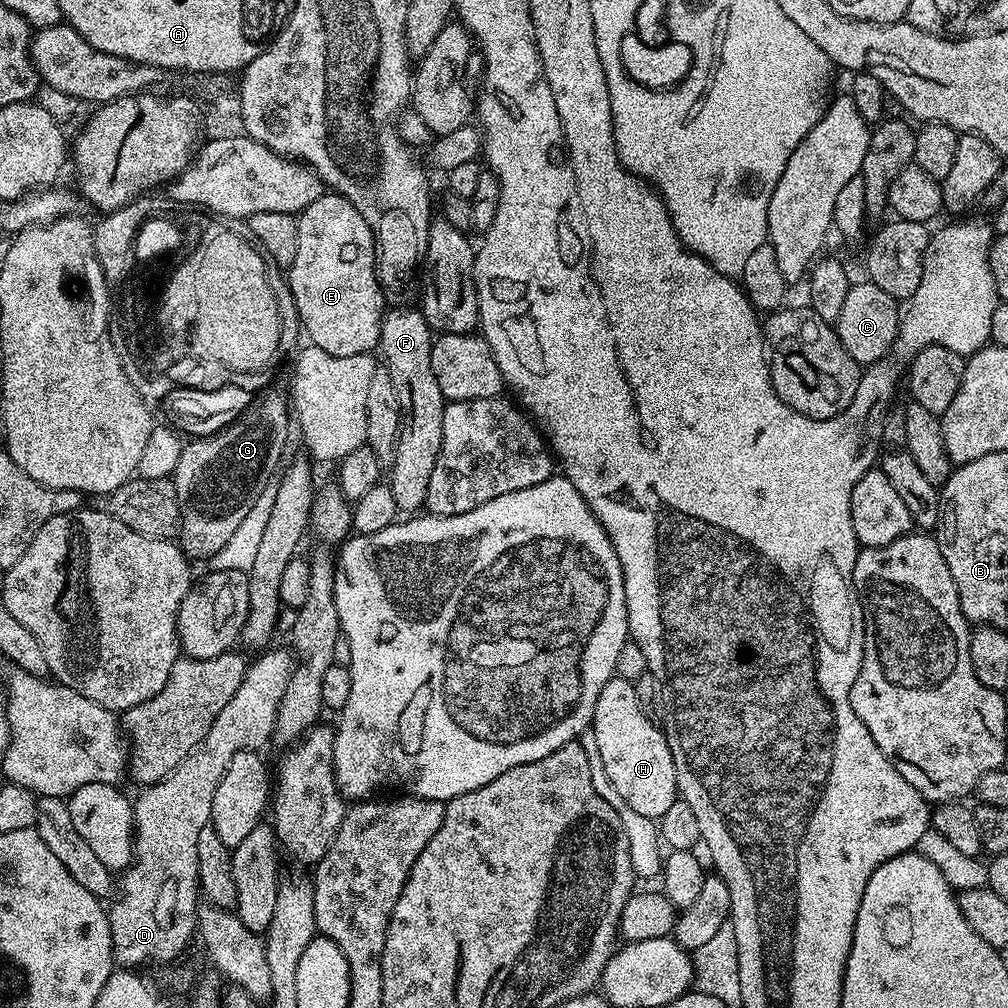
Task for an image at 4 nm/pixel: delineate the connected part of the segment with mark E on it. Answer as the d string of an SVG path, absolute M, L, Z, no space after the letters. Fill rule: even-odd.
M325 194L305 206L296 225L298 254L294 254L294 262L286 269L286 276L296 312L300 315L300 324L312 339L309 340L311 347L326 350L326 354L334 354L338 358L371 353L380 342L380 324L384 321L386 305L376 266L376 240L370 226L366 226L366 218L354 210L346 196Z

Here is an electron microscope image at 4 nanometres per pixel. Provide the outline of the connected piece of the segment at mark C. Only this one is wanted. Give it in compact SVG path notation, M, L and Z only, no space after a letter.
M871 282L863 283L853 283L834 327L836 337L842 342L846 354L850 354L856 364L867 366L877 364L891 353L892 345L896 343L896 336L900 332L902 308L895 298L886 294L886 290L878 290L878 286Z

